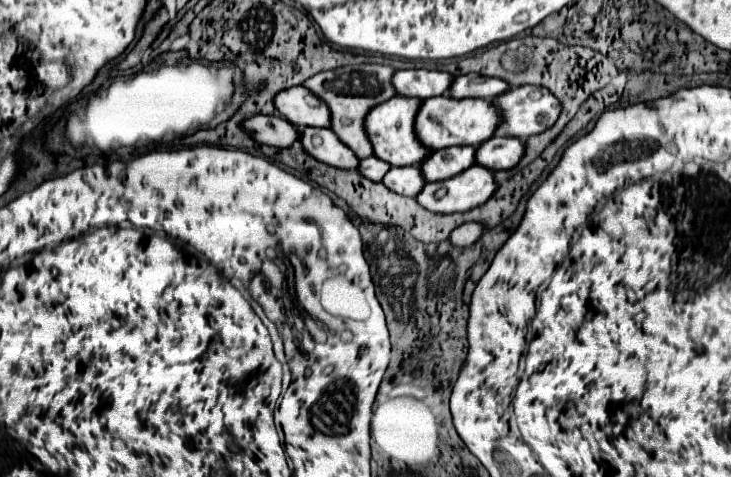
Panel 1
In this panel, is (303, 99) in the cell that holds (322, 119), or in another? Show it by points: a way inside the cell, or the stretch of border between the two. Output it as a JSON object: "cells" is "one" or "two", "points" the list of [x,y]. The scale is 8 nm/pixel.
{"cells":"one","points":[[308,113]]}

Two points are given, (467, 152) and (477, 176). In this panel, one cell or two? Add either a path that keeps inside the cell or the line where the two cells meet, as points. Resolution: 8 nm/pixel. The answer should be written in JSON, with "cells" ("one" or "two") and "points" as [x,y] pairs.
{"cells":"two","points":[[427,182],[433,183],[448,180],[450,177],[455,177],[458,173],[472,168],[472,165],[475,164]]}

